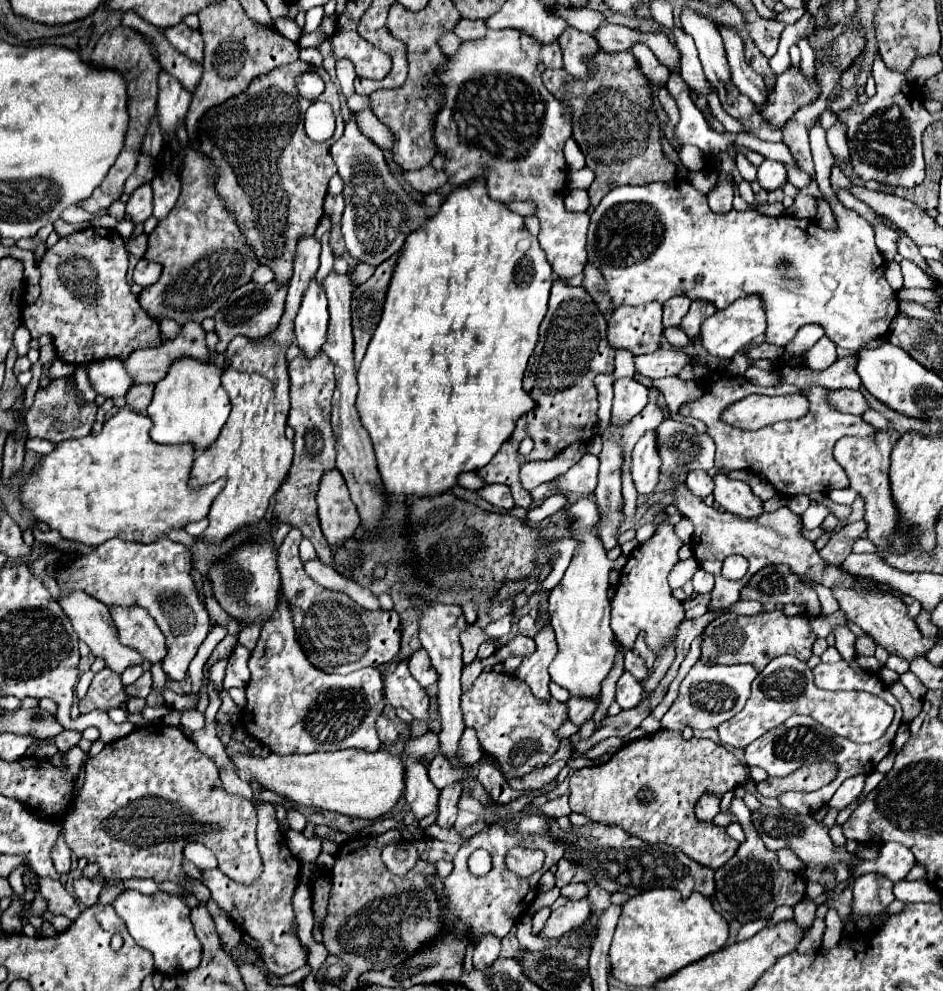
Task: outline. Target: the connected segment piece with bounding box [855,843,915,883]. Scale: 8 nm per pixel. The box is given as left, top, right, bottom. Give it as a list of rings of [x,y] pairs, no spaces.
[[[885,843],[879,849],[879,855],[875,859],[859,859],[855,865],[855,873],[867,873],[867,871],[877,871],[877,873],[887,873],[893,883],[903,881],[911,867],[915,865],[913,853],[899,843]]]

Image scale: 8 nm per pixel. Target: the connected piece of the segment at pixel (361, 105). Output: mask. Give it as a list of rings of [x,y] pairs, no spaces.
[[[353,95],[353,97],[347,99],[347,107],[349,107],[351,113],[357,113],[357,111],[369,107],[369,99],[363,97],[363,95]]]

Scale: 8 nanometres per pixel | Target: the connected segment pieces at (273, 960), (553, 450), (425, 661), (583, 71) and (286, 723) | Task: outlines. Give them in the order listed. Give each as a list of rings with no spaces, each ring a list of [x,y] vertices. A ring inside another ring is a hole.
[[[261,803],[257,807],[257,834],[259,829],[259,853],[263,861],[263,873],[251,883],[241,885],[229,879],[219,869],[203,871],[205,885],[209,887],[213,901],[229,913],[229,917],[253,939],[261,943],[261,959],[273,975],[287,975],[299,967],[307,965],[307,951],[297,937],[297,923],[293,911],[293,893],[299,885],[299,859],[289,851],[285,835],[279,833],[279,823],[275,819],[275,807],[271,803]]]
[[[555,281],[549,297],[549,311],[539,327],[539,341],[529,359],[523,389],[533,397],[535,407],[517,419],[513,435],[495,457],[475,473],[485,483],[503,483],[511,489],[517,507],[529,507],[531,495],[523,491],[519,483],[519,467],[527,461],[553,459],[559,451],[573,443],[587,445],[597,429],[597,389],[593,379],[599,373],[613,373],[613,357],[607,343],[607,321],[591,295],[583,287],[569,287],[563,281]],[[531,437],[535,447],[529,455],[519,453],[519,443]]]
[[[423,649],[415,651],[415,653],[411,655],[411,659],[409,659],[407,665],[409,665],[411,675],[419,681],[421,687],[427,689],[429,685],[433,685],[433,683],[437,681],[437,671],[431,667],[431,661],[429,661],[427,651],[423,651]]]
[[[567,29],[559,37],[559,47],[563,51],[563,61],[565,61],[565,71],[575,75],[575,77],[587,77],[587,63],[583,59],[591,57],[599,45],[597,41],[581,31]]]
[[[283,595],[271,621],[261,629],[261,637],[249,659],[251,681],[247,691],[247,705],[241,713],[243,729],[259,743],[267,745],[271,753],[315,753],[337,749],[379,747],[377,717],[383,713],[383,681],[375,667],[359,669],[349,675],[329,675],[317,671],[303,653],[291,607]]]

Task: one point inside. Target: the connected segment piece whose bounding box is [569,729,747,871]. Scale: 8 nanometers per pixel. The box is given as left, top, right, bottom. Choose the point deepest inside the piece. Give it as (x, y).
(649, 787)

